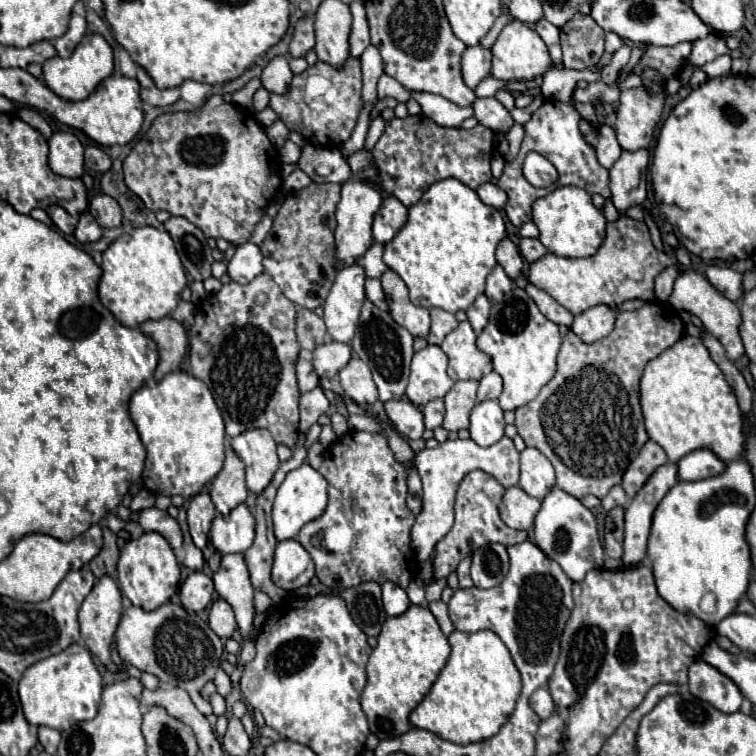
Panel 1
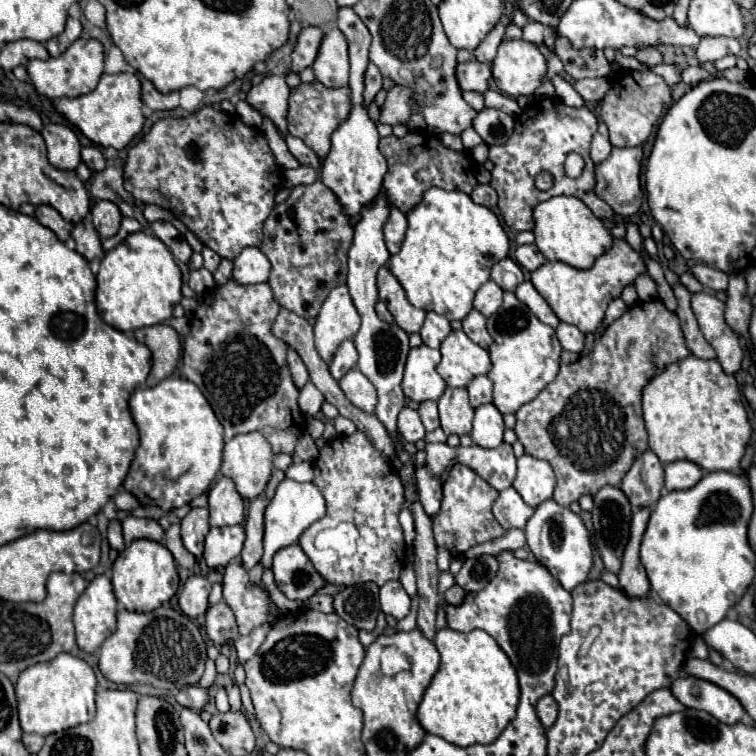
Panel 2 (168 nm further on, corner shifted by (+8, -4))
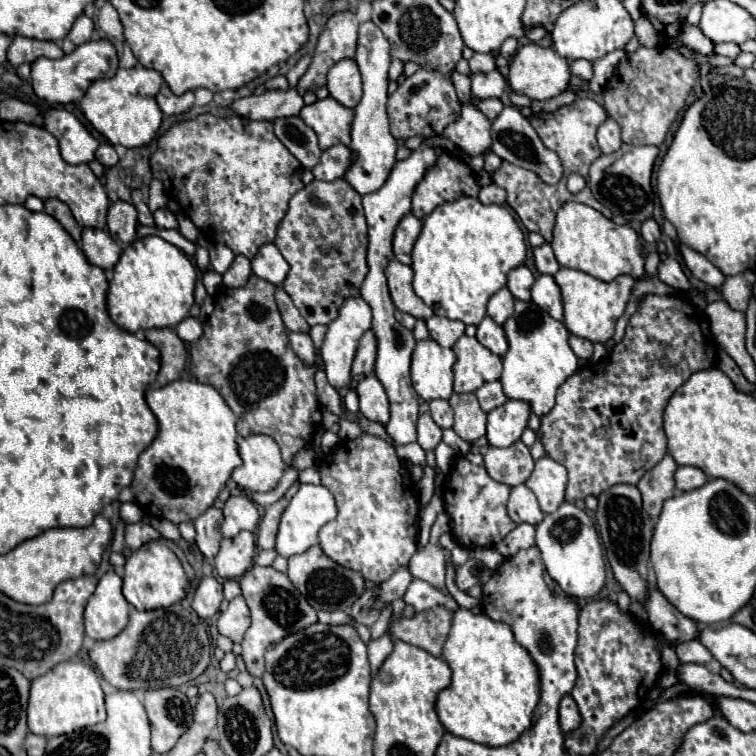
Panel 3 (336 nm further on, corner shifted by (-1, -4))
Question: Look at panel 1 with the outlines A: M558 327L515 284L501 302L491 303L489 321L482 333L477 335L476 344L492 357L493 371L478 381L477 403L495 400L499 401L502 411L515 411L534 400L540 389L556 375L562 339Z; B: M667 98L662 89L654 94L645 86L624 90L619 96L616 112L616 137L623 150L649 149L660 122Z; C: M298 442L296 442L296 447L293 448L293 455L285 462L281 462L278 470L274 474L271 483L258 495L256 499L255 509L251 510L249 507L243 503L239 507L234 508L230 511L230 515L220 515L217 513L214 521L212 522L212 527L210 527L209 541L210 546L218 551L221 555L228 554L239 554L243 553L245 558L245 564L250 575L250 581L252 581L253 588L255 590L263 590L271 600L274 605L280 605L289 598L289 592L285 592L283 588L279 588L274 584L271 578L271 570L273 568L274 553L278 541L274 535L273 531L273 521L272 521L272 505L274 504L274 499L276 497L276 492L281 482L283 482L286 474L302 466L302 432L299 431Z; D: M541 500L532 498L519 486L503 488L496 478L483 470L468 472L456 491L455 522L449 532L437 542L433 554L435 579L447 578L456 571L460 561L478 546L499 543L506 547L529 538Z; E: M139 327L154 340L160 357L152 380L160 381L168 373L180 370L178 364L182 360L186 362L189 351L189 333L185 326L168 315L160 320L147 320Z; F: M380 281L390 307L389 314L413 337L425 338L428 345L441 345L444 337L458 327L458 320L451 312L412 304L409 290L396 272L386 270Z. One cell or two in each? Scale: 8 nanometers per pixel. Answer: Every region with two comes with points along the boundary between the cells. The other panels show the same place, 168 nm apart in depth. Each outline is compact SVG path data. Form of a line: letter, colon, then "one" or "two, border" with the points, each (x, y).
A: two, border (493, 371), (502, 380), (499, 400)
B: one
C: two, border (252, 510), (254, 538), (245, 550), (245, 553)
D: two, border (506, 489), (498, 504), (498, 512), (501, 519), (510, 527), (529, 532)
E: one
F: two, border (429, 309), (430, 326), (425, 339)

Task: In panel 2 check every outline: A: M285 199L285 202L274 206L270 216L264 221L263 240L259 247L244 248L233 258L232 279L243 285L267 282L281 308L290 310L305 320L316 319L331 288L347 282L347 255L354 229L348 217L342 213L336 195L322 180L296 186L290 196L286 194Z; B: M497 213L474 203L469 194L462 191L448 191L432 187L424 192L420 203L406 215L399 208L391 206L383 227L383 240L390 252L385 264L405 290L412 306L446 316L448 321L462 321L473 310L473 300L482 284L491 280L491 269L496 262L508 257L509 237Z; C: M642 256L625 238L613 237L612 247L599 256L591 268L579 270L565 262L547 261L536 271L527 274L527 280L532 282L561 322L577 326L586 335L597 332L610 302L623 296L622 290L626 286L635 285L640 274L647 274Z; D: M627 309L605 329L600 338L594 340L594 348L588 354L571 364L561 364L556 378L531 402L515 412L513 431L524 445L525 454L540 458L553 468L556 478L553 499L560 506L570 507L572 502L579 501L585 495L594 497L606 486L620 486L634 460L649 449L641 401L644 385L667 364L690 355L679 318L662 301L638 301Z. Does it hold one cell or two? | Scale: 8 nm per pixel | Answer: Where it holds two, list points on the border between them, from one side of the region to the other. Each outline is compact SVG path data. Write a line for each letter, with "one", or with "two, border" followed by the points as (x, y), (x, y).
A: two, border (259, 247), (270, 264), (267, 281)
B: two, border (406, 215), (407, 226), (403, 239), (399, 249), (390, 255)
C: one
D: one

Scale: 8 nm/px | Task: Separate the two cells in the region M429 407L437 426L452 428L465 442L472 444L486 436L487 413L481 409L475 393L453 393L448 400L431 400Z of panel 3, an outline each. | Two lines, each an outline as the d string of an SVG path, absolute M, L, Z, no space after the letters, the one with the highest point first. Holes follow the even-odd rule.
M453 393L448 402L454 412L452 429L459 437L472 444L486 436L487 413L481 409L475 393Z
M436 399L429 402L431 418L441 429L452 428L454 424L454 412L448 400Z

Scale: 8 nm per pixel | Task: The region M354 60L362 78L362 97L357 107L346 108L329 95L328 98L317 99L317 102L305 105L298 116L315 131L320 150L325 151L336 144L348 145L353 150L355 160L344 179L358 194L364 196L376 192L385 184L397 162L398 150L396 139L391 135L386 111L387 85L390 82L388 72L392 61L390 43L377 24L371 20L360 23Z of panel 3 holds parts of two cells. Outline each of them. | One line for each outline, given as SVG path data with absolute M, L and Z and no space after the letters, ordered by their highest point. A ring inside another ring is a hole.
M371 20L360 23L354 60L361 73L362 97L354 109L350 144L348 145L354 152L355 160L347 170L344 179L357 190L358 194L364 196L376 192L385 184L391 169L397 162L396 152L398 150L396 139L391 135L386 111L387 85L390 82L388 72L392 61L390 43L377 24Z
M331 95L305 105L298 116L315 131L320 150L325 151L336 144L350 144L354 109L339 104Z

